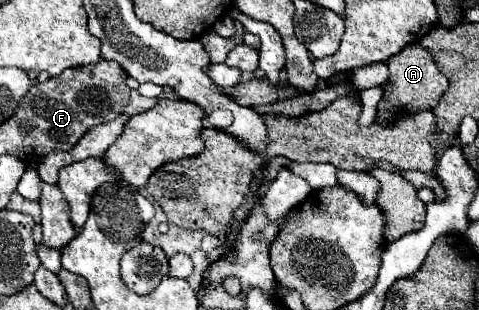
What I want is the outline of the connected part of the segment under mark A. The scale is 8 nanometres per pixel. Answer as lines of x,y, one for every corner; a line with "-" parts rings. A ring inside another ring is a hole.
409,45
405,47
403,51
399,51
397,55
393,55
389,61
389,81
385,83
387,87
383,89
385,95
379,103
379,109
377,109
377,117
379,117
379,123
387,123
393,115
397,115
401,109
405,107
413,107
413,109
433,109
433,105
441,99
441,95
447,91
449,87
449,81
447,77
437,69
437,65
433,63
433,57
429,51
425,51
423,47
419,49
419,45

